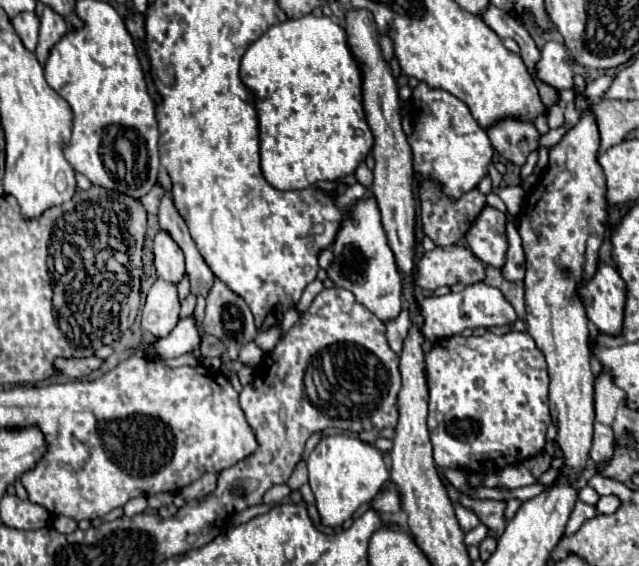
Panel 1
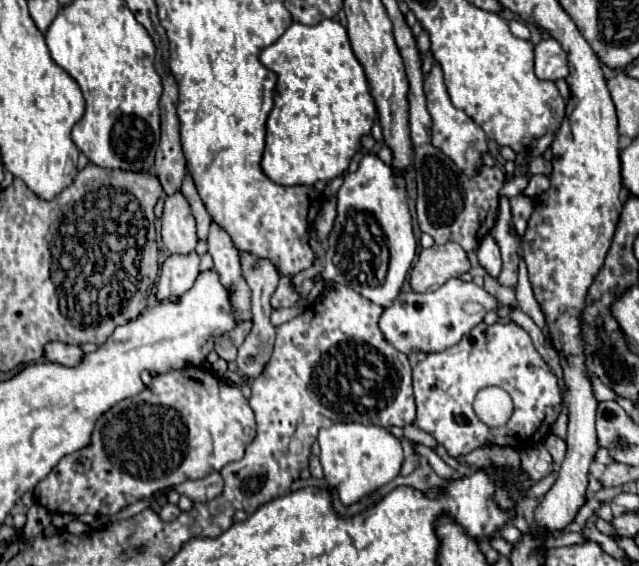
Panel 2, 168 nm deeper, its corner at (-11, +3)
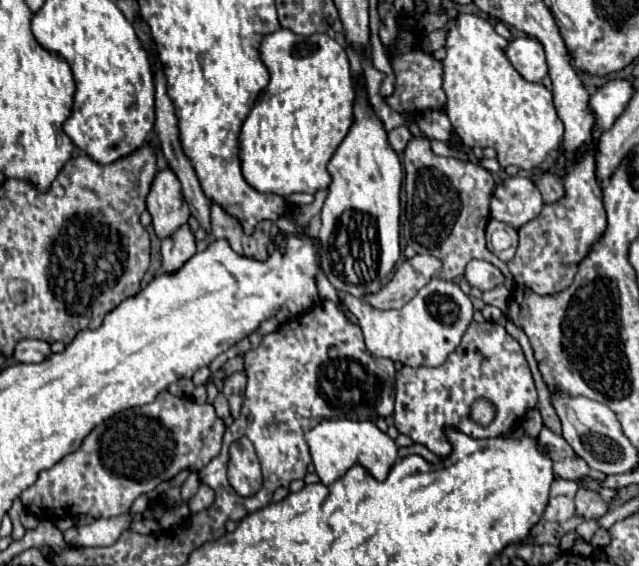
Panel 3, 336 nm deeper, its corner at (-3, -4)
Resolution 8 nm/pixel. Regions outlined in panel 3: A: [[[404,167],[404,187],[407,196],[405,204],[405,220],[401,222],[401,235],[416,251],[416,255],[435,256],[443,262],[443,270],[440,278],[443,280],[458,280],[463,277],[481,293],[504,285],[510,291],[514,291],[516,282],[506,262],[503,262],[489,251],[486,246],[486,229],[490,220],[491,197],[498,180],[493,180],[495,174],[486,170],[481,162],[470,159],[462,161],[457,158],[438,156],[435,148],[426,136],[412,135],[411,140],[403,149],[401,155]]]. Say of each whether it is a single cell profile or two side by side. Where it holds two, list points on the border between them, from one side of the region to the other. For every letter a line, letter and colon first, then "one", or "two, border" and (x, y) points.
A: two, border (463, 276), (466, 264), (471, 259), (487, 259), (503, 275), (504, 284)

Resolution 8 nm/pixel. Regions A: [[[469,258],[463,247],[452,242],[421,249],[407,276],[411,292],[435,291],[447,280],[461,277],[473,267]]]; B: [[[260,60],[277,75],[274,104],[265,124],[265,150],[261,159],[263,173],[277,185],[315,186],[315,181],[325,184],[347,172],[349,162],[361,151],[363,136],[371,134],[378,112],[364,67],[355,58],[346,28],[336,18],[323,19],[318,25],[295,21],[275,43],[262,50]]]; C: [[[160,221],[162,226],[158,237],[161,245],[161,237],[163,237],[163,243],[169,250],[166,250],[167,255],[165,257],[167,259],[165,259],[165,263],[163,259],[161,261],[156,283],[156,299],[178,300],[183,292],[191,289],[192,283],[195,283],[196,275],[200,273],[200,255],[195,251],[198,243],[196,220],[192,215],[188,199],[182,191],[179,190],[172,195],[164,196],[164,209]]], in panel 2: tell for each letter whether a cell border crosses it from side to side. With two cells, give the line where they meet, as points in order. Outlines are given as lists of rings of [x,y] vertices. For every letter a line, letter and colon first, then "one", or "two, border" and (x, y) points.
A: one
B: one
C: two, border (194, 250), (190, 250), (185, 254), (167, 254)

